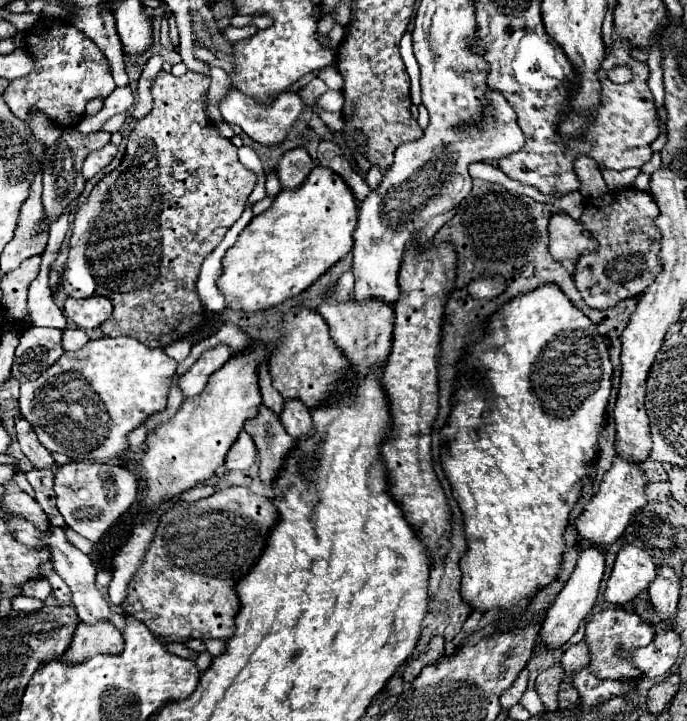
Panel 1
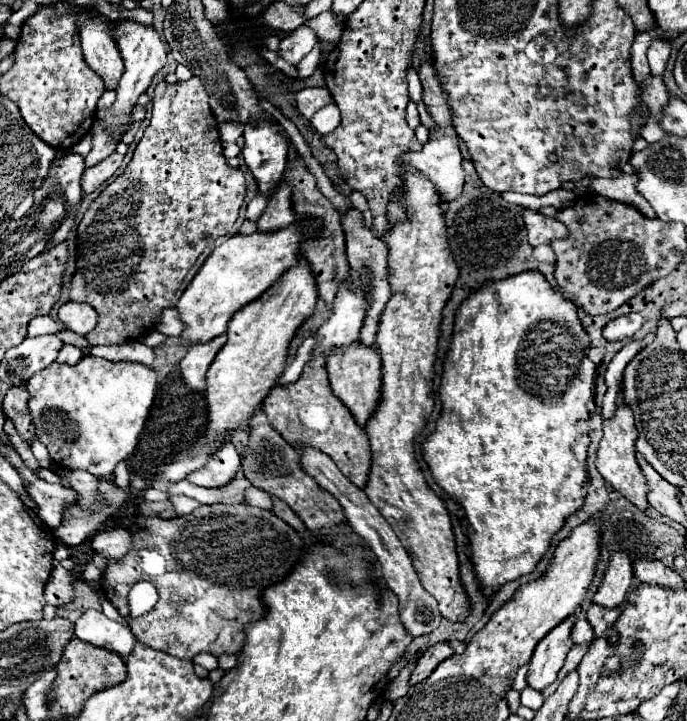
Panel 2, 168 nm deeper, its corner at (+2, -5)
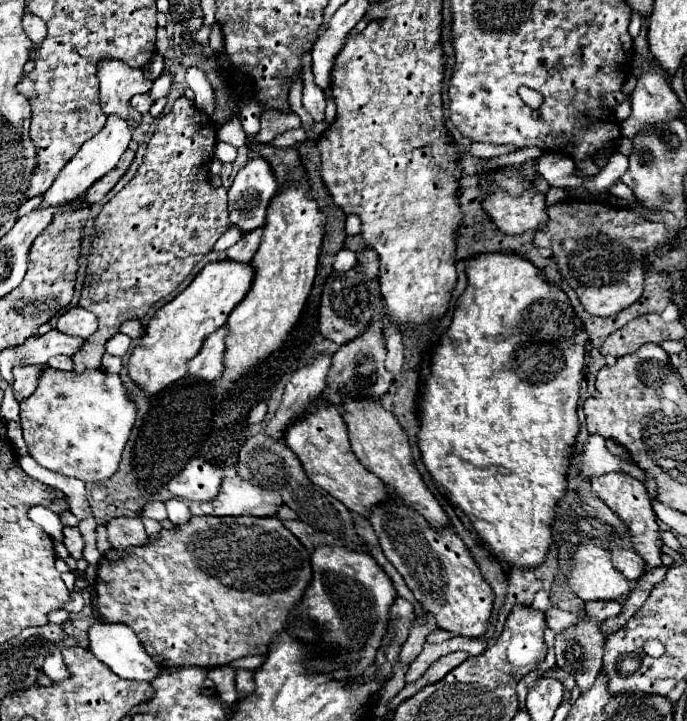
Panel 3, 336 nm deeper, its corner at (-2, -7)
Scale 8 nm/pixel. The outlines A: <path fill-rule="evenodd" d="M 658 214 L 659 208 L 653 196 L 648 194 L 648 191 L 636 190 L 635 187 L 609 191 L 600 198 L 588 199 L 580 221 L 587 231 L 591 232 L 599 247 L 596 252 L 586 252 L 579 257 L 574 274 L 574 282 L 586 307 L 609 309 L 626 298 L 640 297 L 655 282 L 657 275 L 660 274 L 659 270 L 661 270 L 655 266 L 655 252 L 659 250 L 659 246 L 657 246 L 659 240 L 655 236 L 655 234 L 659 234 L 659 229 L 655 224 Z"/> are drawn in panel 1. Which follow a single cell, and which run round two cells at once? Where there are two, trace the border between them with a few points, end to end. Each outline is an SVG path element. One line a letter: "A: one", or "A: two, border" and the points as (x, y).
A: one

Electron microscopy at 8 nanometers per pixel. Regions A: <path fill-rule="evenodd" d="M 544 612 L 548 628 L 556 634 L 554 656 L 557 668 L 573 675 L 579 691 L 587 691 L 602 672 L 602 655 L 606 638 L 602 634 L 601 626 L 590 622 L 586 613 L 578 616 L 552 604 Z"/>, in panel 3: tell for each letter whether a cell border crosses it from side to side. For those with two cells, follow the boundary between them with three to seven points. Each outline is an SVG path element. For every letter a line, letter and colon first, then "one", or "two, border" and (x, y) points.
A: two, border (580, 616), (577, 624), (569, 626), (556, 634)

